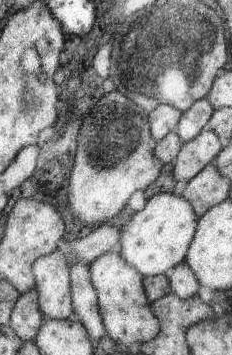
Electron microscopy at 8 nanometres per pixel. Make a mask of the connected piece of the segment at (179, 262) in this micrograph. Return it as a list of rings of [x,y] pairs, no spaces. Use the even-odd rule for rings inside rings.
[[[169,193],[153,195],[147,199],[145,207],[139,213],[133,213],[129,217],[129,221],[123,223],[117,253],[137,273],[141,273],[141,277],[165,275],[173,297],[179,297],[179,299],[195,297],[199,283],[197,283],[195,275],[191,273],[191,269],[183,261],[185,261],[189,245],[195,237],[197,221],[199,221],[199,217],[195,215],[191,203],[185,201],[183,197],[175,197]]]

